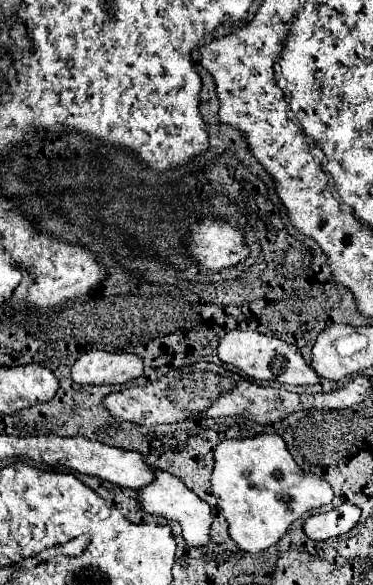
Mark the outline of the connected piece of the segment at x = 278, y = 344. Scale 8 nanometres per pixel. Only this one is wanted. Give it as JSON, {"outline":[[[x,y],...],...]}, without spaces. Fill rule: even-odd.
{"outline":[[[229,331],[217,347],[217,355],[223,363],[235,365],[239,371],[243,371],[247,377],[255,381],[275,381],[281,385],[313,385],[319,381],[315,371],[303,361],[299,349],[295,345],[289,345],[277,337],[261,335],[257,331]]]}

